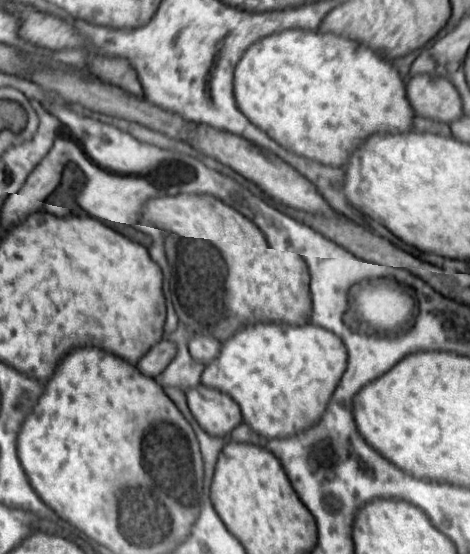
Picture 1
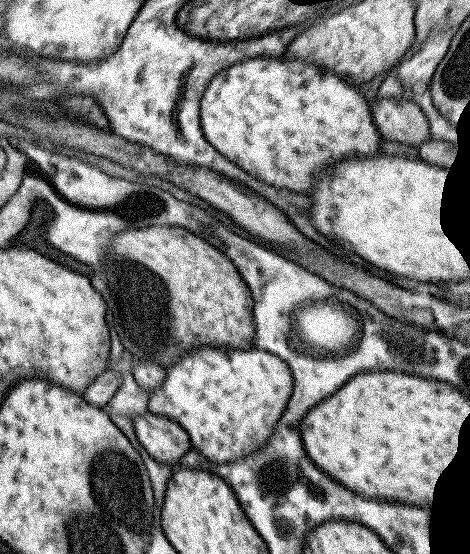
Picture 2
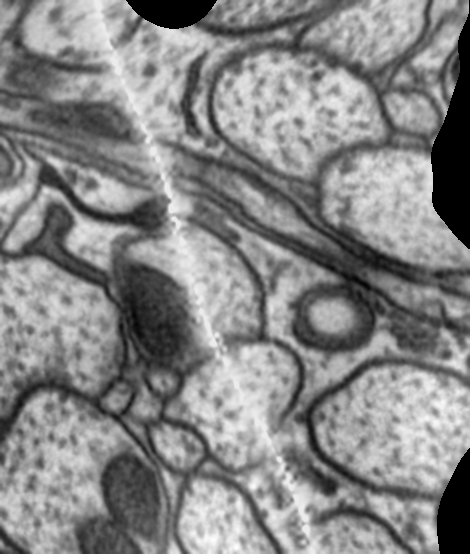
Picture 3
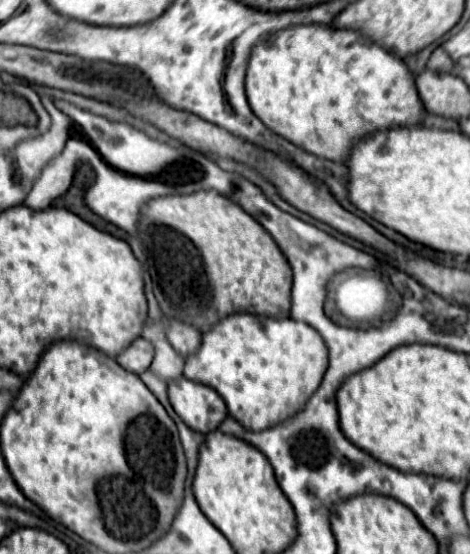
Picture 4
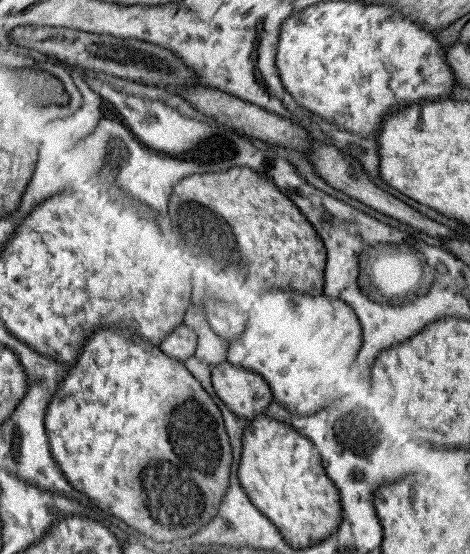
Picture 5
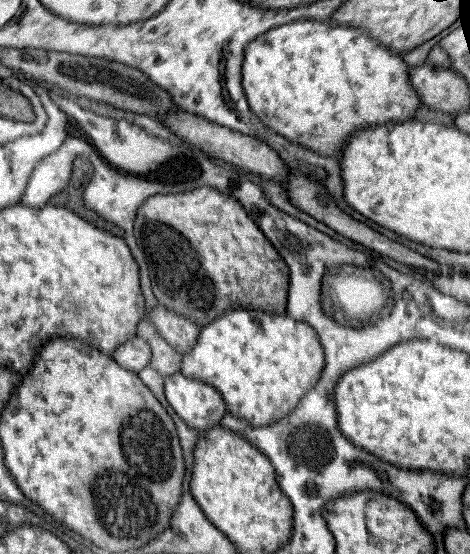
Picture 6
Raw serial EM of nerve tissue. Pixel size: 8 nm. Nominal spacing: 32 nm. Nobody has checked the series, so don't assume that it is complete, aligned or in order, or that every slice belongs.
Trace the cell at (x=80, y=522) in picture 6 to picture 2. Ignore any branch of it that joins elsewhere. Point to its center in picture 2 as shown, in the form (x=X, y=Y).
(x=56, y=479)

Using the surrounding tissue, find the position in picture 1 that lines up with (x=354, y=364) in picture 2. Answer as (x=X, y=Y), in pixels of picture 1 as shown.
(x=408, y=342)

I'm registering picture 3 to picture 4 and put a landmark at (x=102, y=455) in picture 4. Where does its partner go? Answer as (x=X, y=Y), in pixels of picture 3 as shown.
(x=83, y=497)

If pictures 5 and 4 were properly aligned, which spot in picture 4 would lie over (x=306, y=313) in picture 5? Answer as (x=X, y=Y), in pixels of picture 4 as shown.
(x=272, y=334)

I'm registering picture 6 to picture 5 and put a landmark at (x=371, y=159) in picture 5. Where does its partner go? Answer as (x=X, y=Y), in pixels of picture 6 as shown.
(x=337, y=182)

